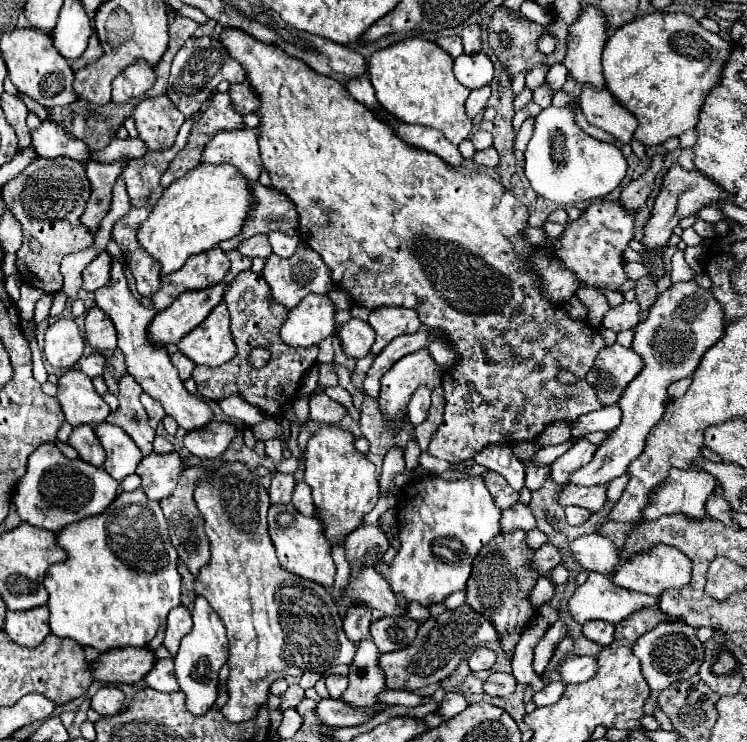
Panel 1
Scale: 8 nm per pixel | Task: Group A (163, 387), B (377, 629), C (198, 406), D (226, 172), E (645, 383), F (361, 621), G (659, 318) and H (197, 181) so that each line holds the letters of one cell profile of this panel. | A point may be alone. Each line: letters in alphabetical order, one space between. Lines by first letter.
A C
B
D H
E G
F

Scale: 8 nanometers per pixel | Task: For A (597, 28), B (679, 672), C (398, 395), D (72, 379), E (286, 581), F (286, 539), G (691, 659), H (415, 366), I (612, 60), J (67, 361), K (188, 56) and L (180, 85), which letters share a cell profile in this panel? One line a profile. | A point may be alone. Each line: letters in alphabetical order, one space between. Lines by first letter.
A
B G
C H
D
E
F
I
J
K L

